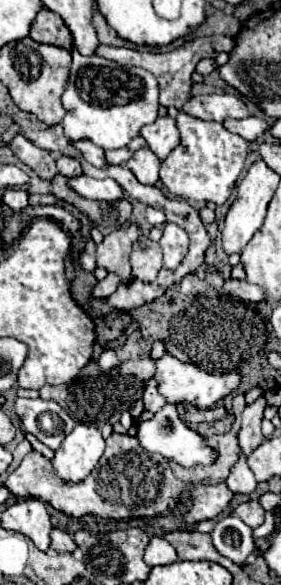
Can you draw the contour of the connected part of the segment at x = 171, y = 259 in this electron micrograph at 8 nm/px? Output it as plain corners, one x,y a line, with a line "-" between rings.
166,224
164,234
160,238
160,246
164,250
164,268
174,270
186,256
188,252
188,236
186,230
180,228
178,224

